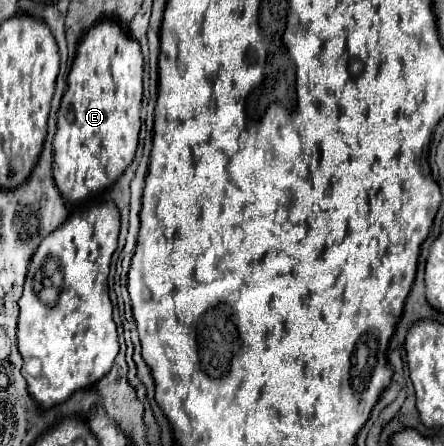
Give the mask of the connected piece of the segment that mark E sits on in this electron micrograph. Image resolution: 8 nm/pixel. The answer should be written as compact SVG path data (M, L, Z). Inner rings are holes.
M111 21L97 23L85 33L83 41L77 47L77 55L67 79L67 91L57 113L57 135L53 141L55 143L53 177L65 201L79 203L91 193L109 189L131 165L139 143L141 99L143 99L143 55L137 39L133 39L117 23Z

